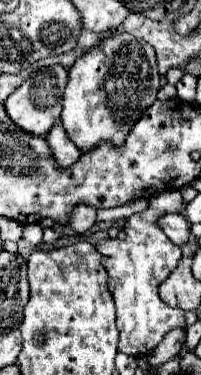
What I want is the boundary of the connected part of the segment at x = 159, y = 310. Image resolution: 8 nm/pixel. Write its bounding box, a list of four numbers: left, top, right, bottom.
[97,190,185,356]

